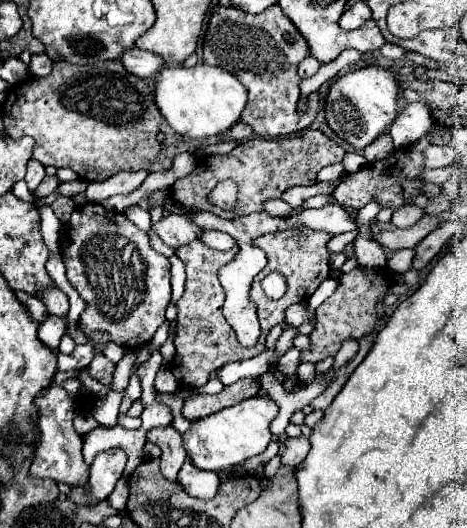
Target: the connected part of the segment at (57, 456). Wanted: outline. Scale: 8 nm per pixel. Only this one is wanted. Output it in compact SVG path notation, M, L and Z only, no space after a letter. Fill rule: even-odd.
M50 385L40 395L36 395L34 403L40 413L38 419L40 441L36 443L36 447L42 447L42 451L36 449L36 457L30 467L30 473L34 477L50 477L58 483L66 483L68 487L84 487L90 477L90 467L82 459L82 437L72 427L72 419L80 411L76 397L68 395L68 391L62 387Z

